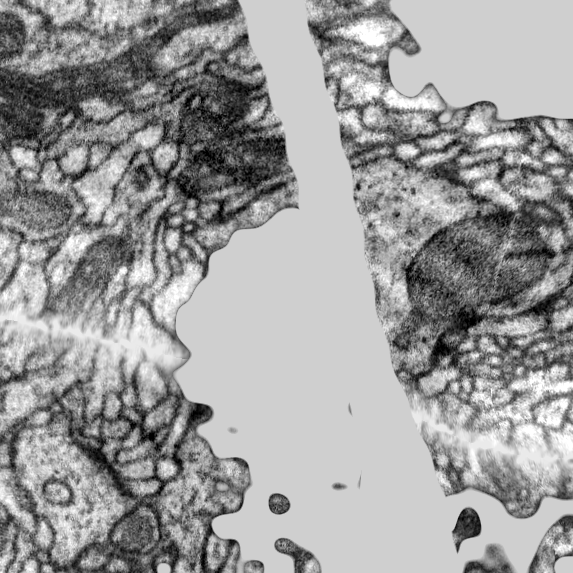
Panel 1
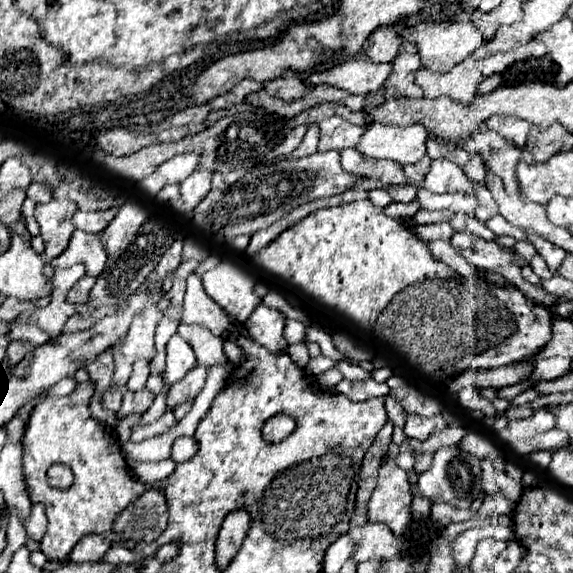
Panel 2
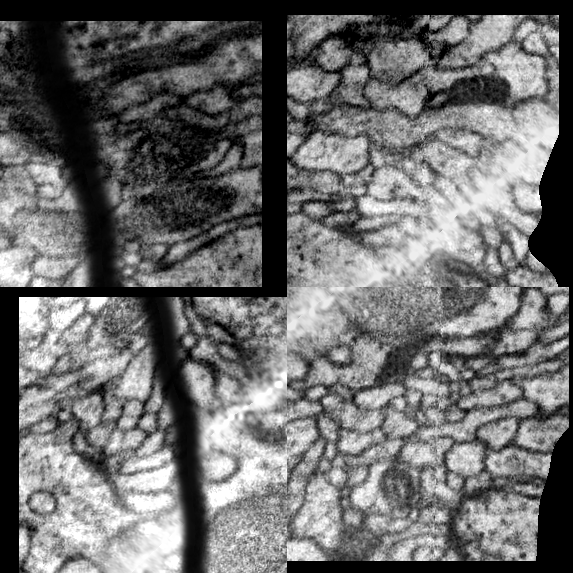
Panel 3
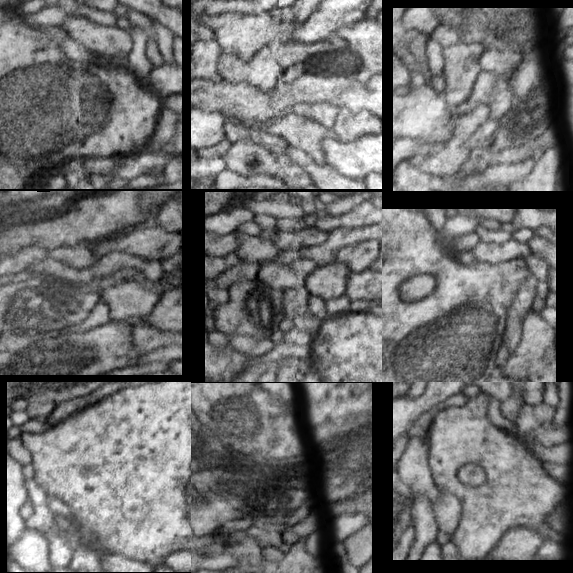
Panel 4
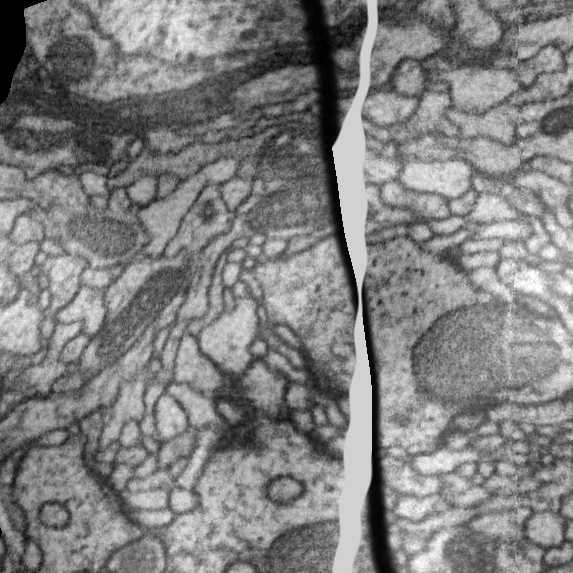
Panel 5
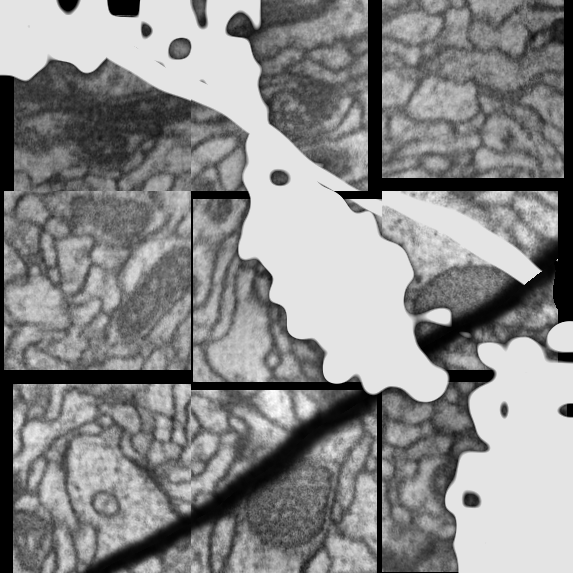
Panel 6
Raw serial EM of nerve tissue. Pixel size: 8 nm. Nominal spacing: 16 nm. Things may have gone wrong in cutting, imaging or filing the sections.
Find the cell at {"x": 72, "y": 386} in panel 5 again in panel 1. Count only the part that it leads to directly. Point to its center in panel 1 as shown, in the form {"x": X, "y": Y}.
{"x": 46, "y": 356}

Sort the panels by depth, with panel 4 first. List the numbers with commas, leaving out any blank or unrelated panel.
4, 6, 3, 2, 1, 5

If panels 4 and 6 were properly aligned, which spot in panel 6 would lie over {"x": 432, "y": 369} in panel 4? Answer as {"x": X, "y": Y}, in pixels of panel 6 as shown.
{"x": 279, "y": 521}

